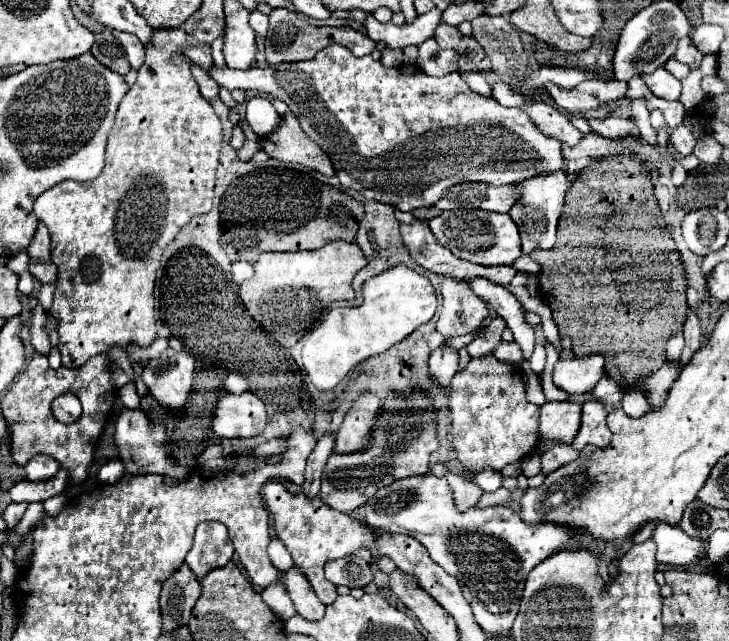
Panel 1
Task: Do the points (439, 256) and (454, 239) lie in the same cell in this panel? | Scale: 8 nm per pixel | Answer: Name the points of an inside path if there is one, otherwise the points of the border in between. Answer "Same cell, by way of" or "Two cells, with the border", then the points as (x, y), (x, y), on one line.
Two cells, with the border (428, 222), (437, 241), (462, 260), (484, 266), (513, 264)

